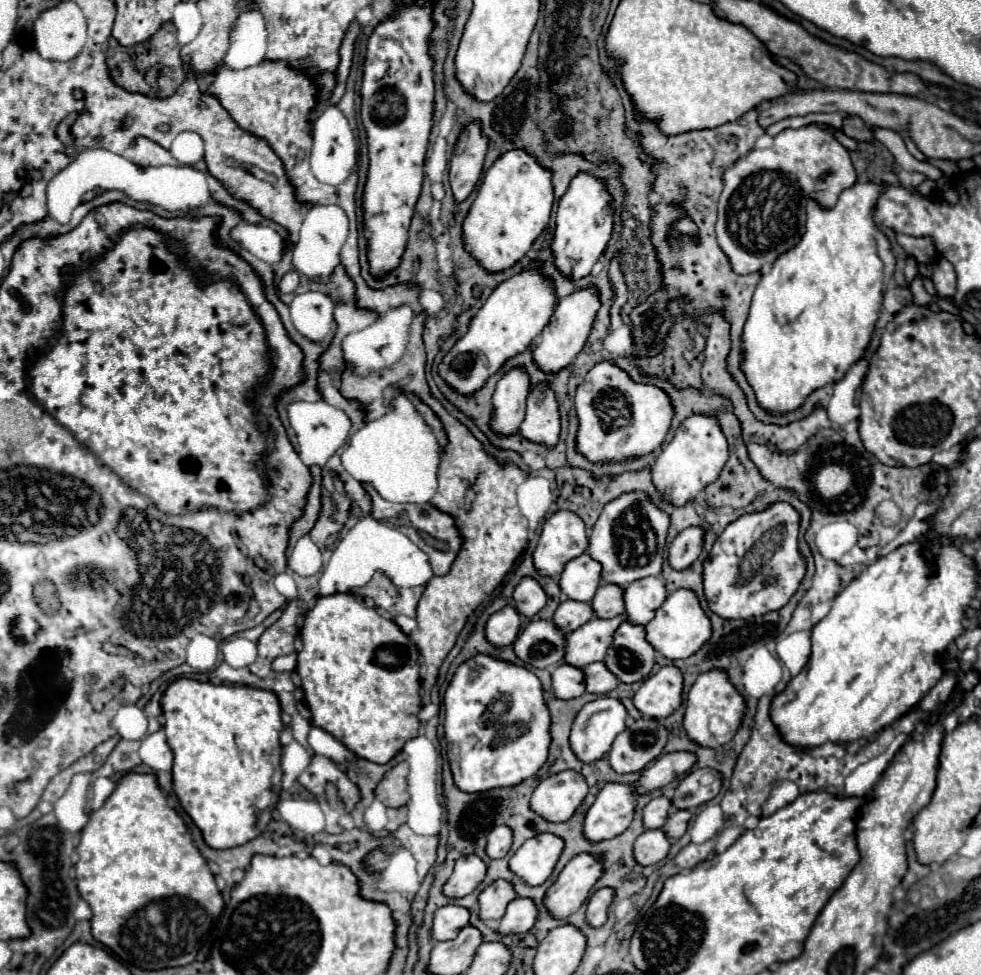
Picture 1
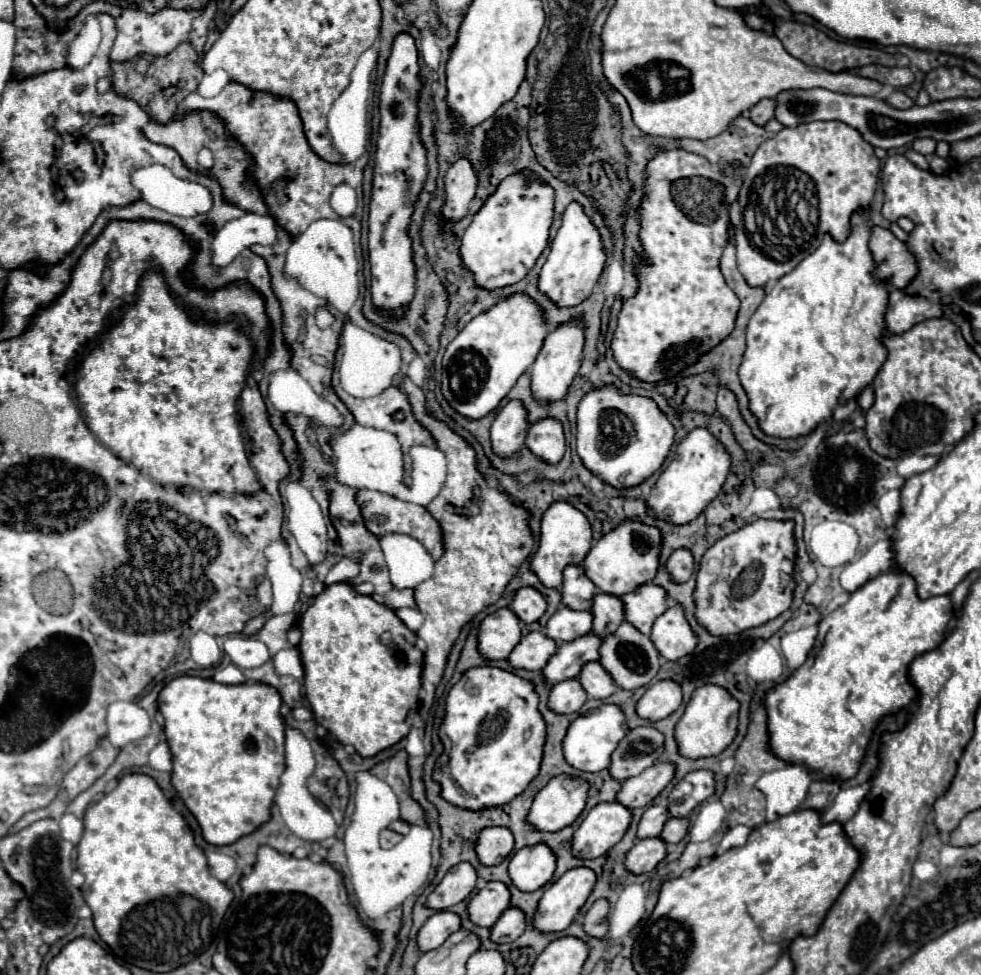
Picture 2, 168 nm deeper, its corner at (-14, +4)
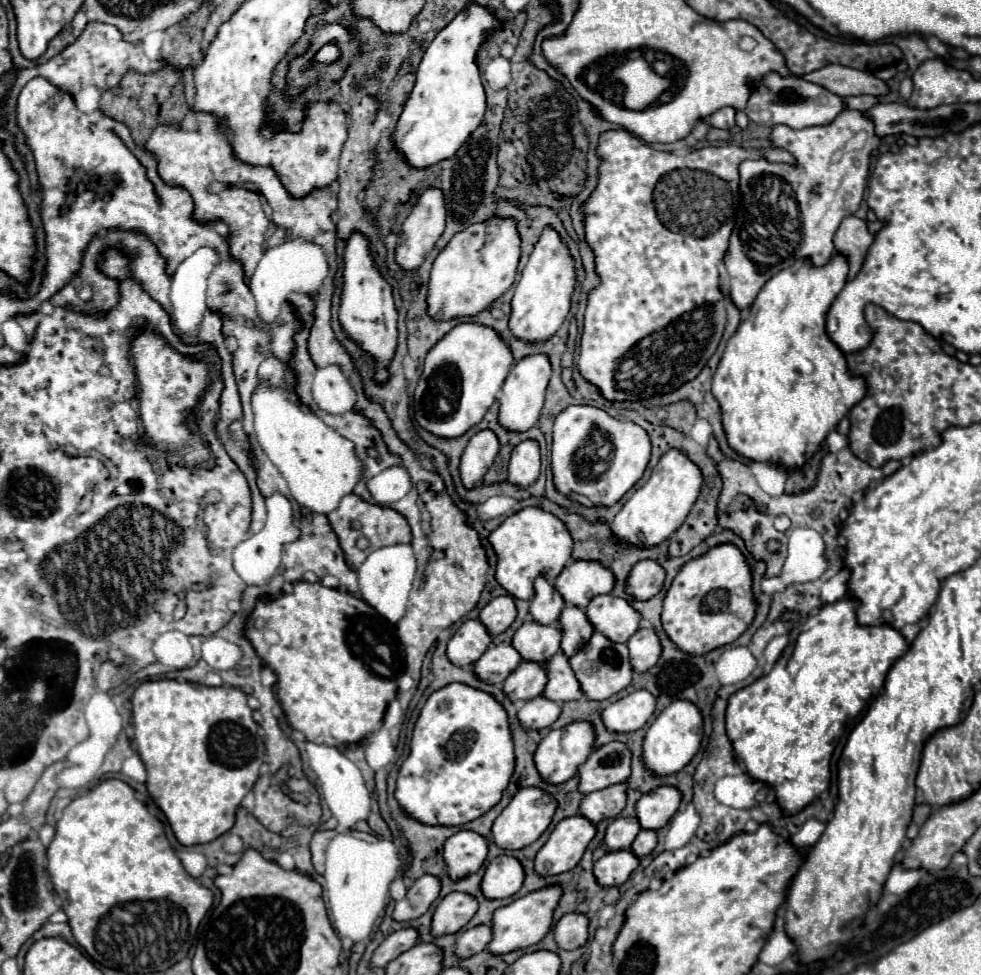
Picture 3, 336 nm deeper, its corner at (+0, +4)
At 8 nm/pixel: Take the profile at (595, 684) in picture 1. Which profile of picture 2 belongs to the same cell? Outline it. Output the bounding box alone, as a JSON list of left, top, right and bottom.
[578,662,618,700]

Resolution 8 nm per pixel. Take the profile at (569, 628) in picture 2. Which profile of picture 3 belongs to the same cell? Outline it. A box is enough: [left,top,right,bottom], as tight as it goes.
[512,622,560,662]

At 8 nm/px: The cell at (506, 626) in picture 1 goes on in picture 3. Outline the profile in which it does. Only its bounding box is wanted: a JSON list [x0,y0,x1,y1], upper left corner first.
[446,620,492,666]

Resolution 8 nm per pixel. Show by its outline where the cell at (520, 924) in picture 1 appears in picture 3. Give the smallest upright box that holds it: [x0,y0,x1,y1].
[454,926,492,958]

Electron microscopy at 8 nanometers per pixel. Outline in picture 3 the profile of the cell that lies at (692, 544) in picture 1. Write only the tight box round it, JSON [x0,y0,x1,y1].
[624,560,664,600]

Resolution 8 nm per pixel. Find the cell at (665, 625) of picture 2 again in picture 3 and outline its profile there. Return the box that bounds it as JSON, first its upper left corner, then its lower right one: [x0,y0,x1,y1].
[628,628,660,672]

